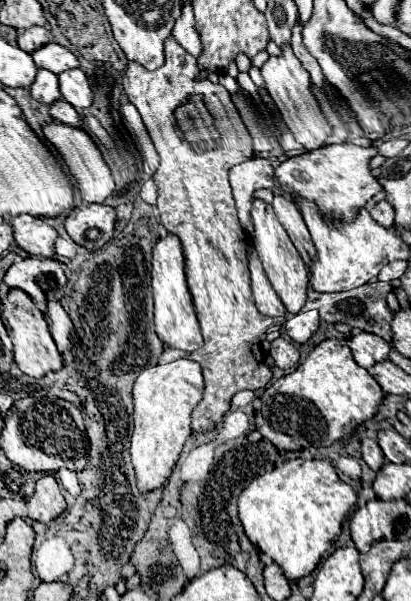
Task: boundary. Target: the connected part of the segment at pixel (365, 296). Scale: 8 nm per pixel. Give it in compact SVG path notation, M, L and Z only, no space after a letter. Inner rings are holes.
M380 280L376 282L368 282L360 288L354 290L346 290L346 292L334 292L334 294L318 294L314 290L310 290L310 296L306 300L306 308L316 308L320 312L320 318L336 324L336 322L344 322L352 328L360 328L364 332L372 332L388 342L392 342L390 336L390 322L392 322L392 310L386 304L386 294L392 290L390 284L384 284Z

